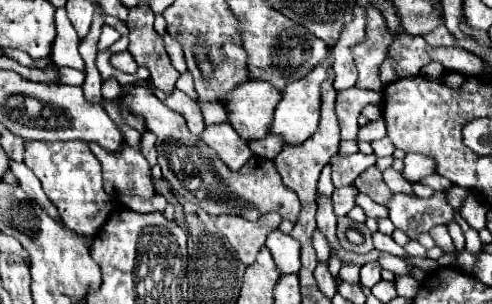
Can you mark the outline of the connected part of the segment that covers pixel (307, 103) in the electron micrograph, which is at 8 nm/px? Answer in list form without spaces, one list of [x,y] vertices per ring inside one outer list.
[[[324,59],[312,73],[308,73],[304,79],[292,81],[284,93],[282,93],[282,101],[276,105],[274,109],[274,117],[272,117],[272,125],[270,125],[270,135],[278,135],[282,137],[284,145],[296,145],[306,141],[308,137],[312,137],[312,133],[318,129],[318,119],[320,119],[320,85],[326,79],[326,69],[328,69],[328,61]]]

